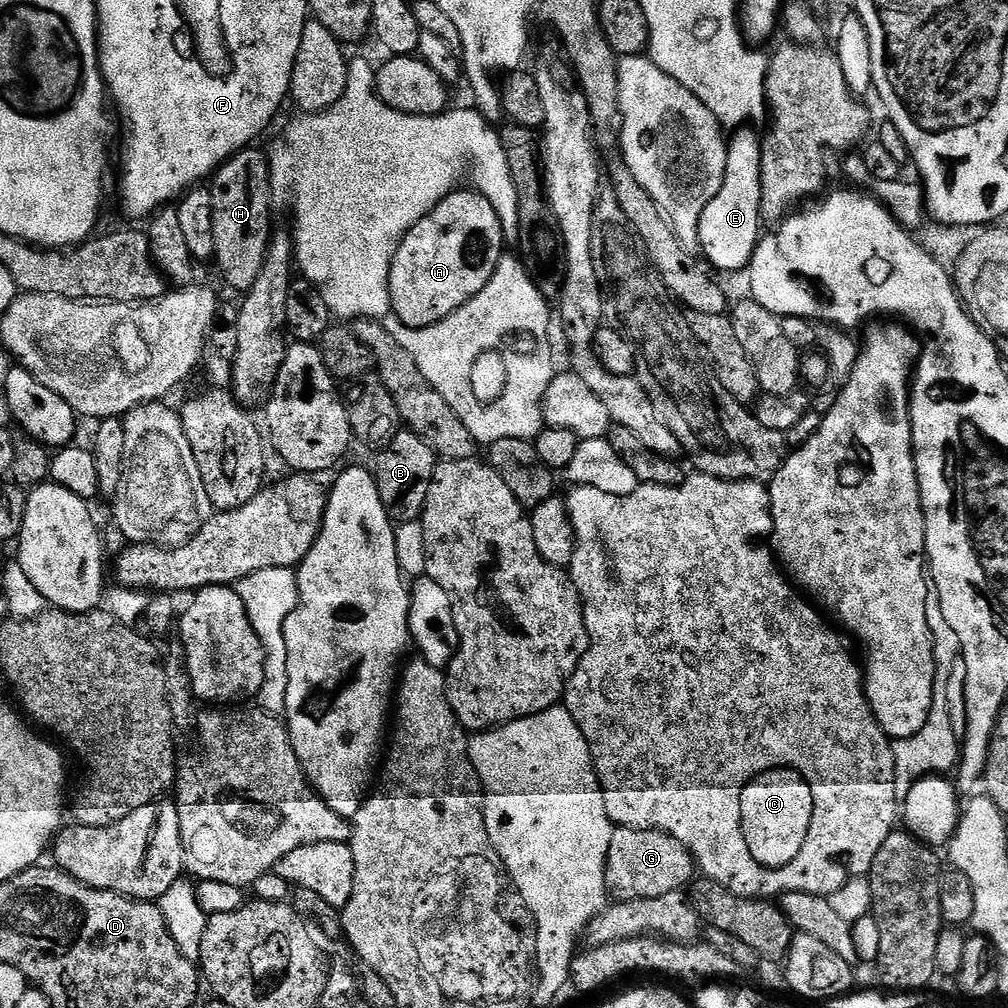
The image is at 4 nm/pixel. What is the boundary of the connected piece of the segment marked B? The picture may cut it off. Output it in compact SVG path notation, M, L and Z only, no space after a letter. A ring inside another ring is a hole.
M400 430L394 439L376 456L374 475L380 497L385 505L396 507L395 515L404 522L416 522L421 519L424 504L428 501L428 486L436 475L438 455L427 441L411 430ZM388 448L388 449L387 449ZM393 504L393 505L392 505Z

